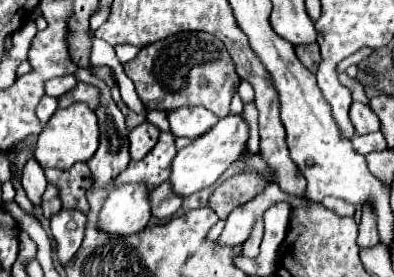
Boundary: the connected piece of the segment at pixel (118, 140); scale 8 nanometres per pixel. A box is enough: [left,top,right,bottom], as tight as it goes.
[75,69,131,187]

